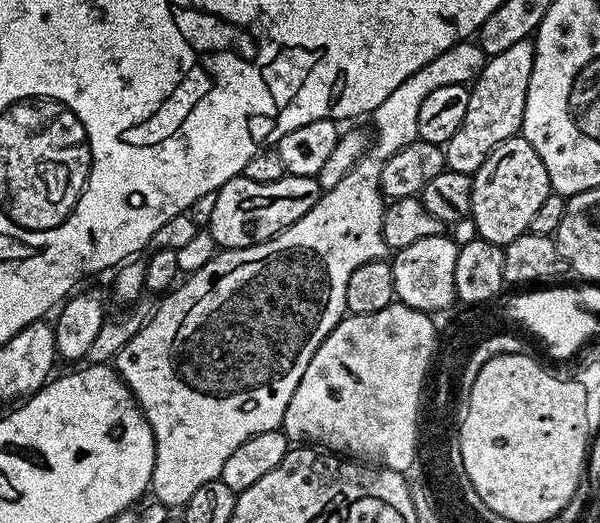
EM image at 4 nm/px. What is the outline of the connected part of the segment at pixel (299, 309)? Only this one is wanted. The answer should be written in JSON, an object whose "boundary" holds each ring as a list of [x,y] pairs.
{"boundary":[[[408,77],[401,85],[394,87],[394,91],[390,91],[390,95],[386,95],[386,99],[382,99],[382,103],[370,117],[370,121],[376,124],[374,144],[371,146],[370,155],[365,155],[344,176],[342,183],[338,183],[338,187],[321,192],[320,202],[310,211],[306,211],[306,215],[302,215],[302,219],[298,219],[290,227],[286,227],[278,236],[271,237],[269,241],[263,241],[254,247],[226,249],[217,252],[216,257],[210,259],[210,263],[206,263],[206,267],[202,267],[197,273],[191,274],[185,280],[188,281],[185,285],[183,283],[177,284],[161,300],[165,301],[160,306],[158,304],[155,306],[152,316],[140,328],[138,335],[134,335],[134,339],[130,339],[130,343],[126,343],[126,347],[122,347],[122,351],[118,351],[118,355],[114,359],[114,368],[120,374],[120,378],[130,387],[130,391],[136,396],[136,402],[140,404],[140,410],[144,412],[144,417],[152,425],[152,434],[156,440],[156,462],[152,472],[150,493],[151,496],[156,496],[162,504],[183,507],[190,499],[190,495],[194,495],[194,491],[198,491],[198,487],[202,487],[202,483],[210,483],[219,478],[222,463],[226,463],[226,459],[230,459],[230,451],[234,451],[234,447],[242,447],[242,443],[246,443],[246,439],[250,439],[262,431],[280,429],[283,426],[286,407],[294,395],[294,387],[298,387],[306,367],[310,367],[310,359],[314,359],[314,351],[318,351],[318,347],[330,335],[330,331],[334,331],[336,324],[343,321],[346,316],[346,283],[350,283],[350,275],[354,275],[354,271],[358,271],[358,267],[362,267],[362,263],[381,260],[389,252],[388,245],[384,242],[382,235],[386,198],[380,192],[380,167],[387,157],[394,155],[402,147],[417,140],[418,110],[422,107],[422,99],[426,99],[426,95],[430,95],[430,87],[426,83],[422,83],[422,85],[424,87],[416,89],[416,83]]]}

